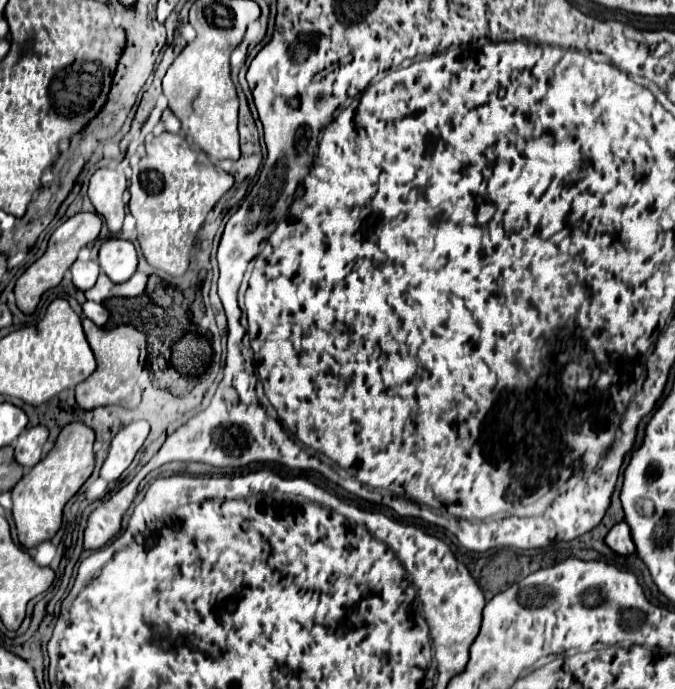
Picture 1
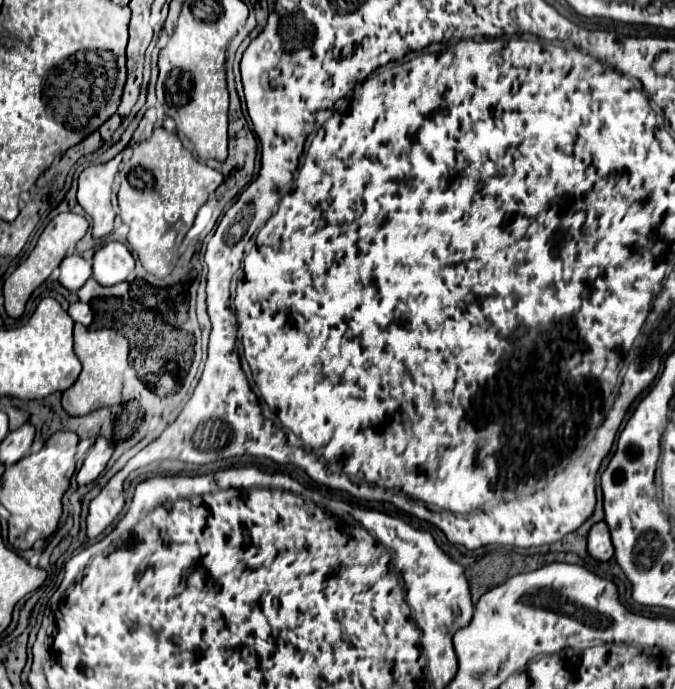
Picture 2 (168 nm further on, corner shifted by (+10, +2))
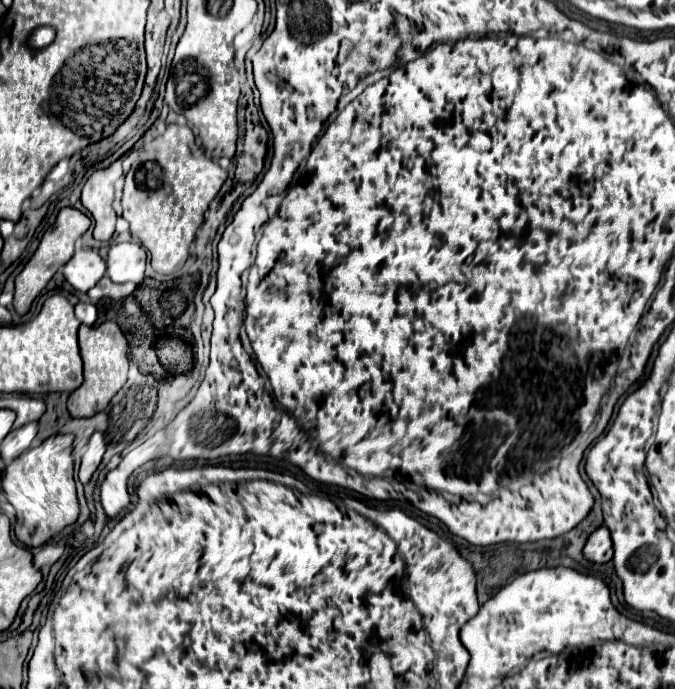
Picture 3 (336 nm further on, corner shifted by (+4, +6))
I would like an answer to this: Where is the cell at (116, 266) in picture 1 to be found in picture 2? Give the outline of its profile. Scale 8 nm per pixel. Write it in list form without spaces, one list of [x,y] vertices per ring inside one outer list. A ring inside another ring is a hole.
[[[106,242],[94,252],[92,276],[102,286],[112,286],[126,280],[134,268],[134,258],[130,250],[120,242]]]

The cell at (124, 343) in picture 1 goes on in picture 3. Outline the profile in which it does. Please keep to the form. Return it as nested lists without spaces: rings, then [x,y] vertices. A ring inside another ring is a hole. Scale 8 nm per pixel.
[[[104,322],[100,326],[80,326],[80,354],[84,360],[84,384],[70,394],[68,412],[72,418],[90,418],[102,412],[114,394],[126,384],[128,372],[128,342],[116,322]]]

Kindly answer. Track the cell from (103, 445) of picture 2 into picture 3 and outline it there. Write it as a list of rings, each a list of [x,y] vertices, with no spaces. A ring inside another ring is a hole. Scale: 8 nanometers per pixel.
[[[94,432],[90,436],[90,442],[86,446],[86,452],[84,452],[82,464],[80,464],[80,480],[82,480],[82,484],[86,484],[92,478],[92,474],[96,472],[102,456],[104,456],[104,450],[106,450],[104,436],[100,432]]]

